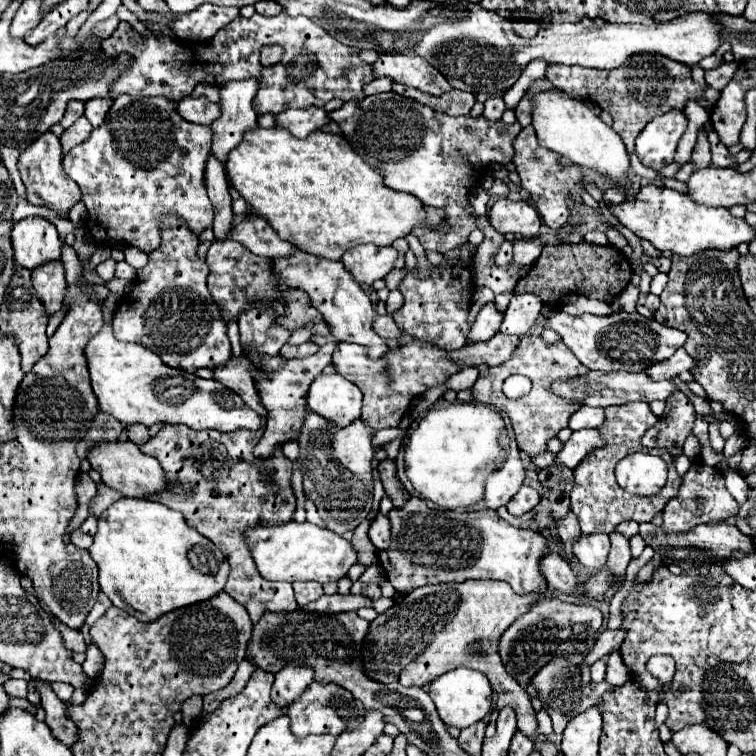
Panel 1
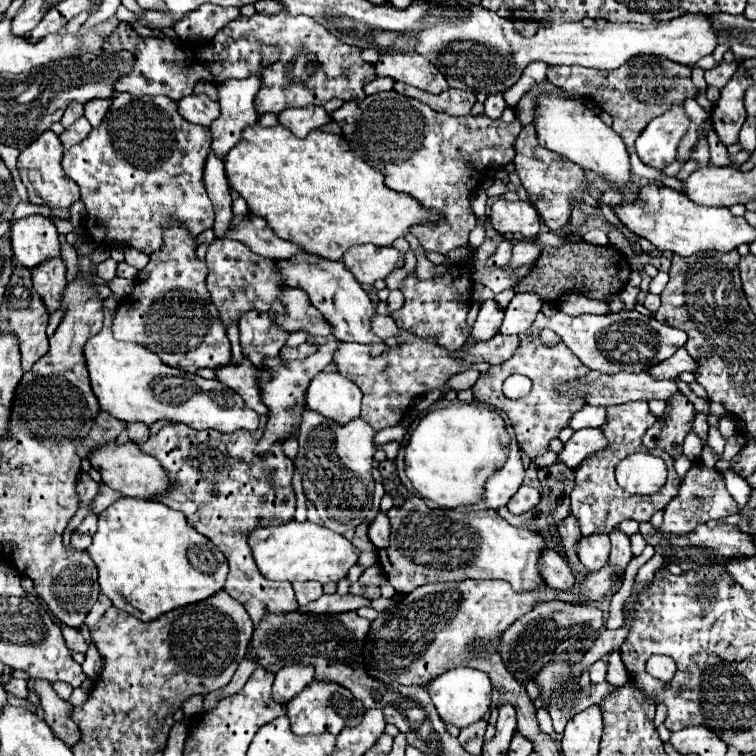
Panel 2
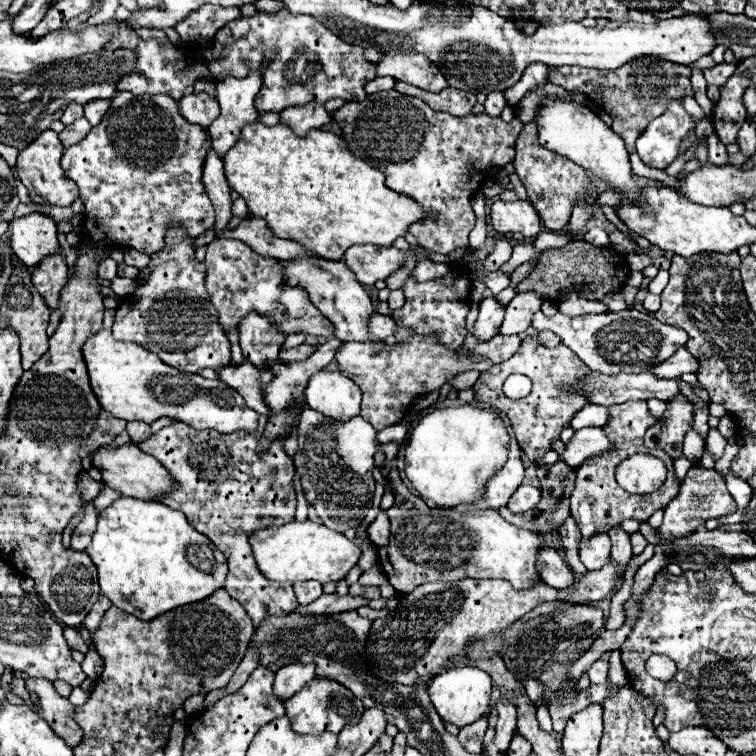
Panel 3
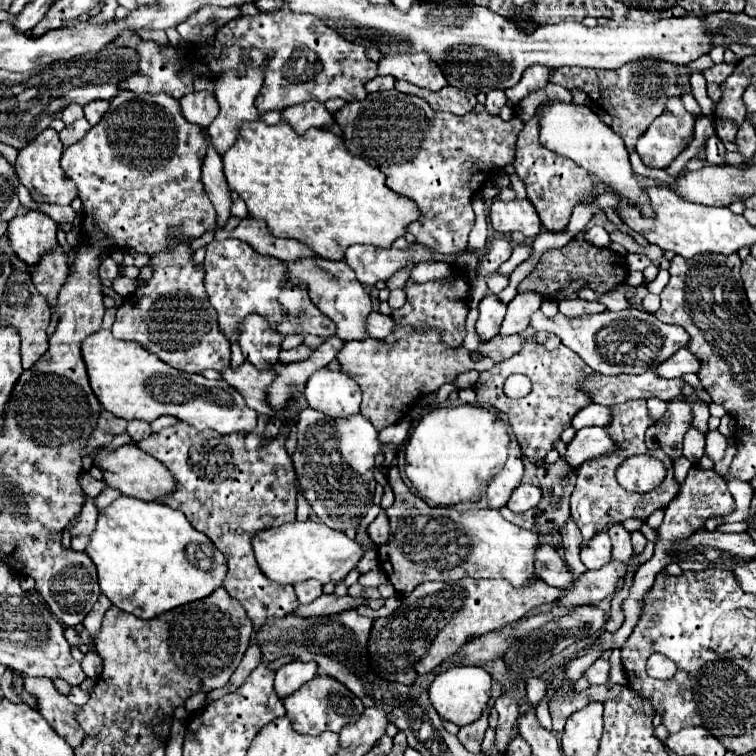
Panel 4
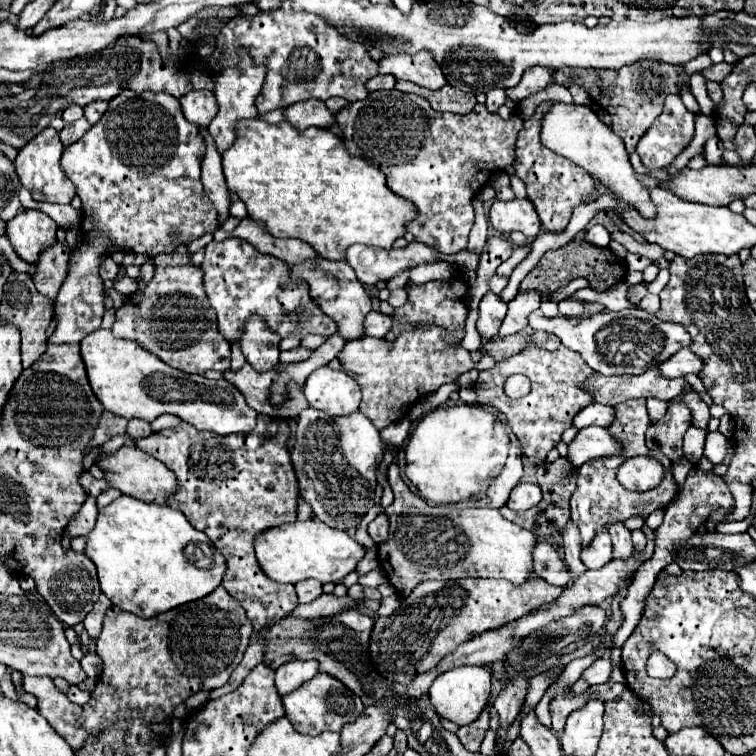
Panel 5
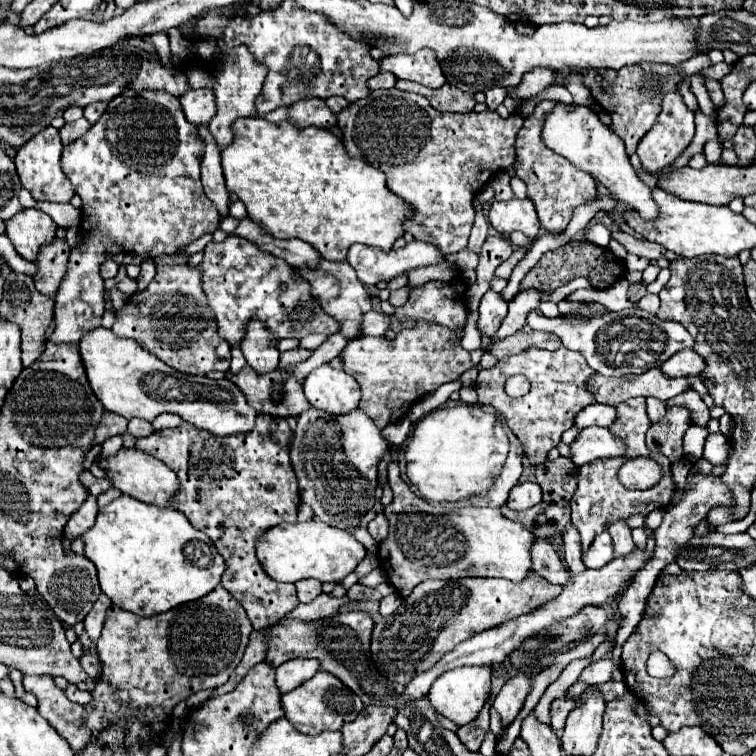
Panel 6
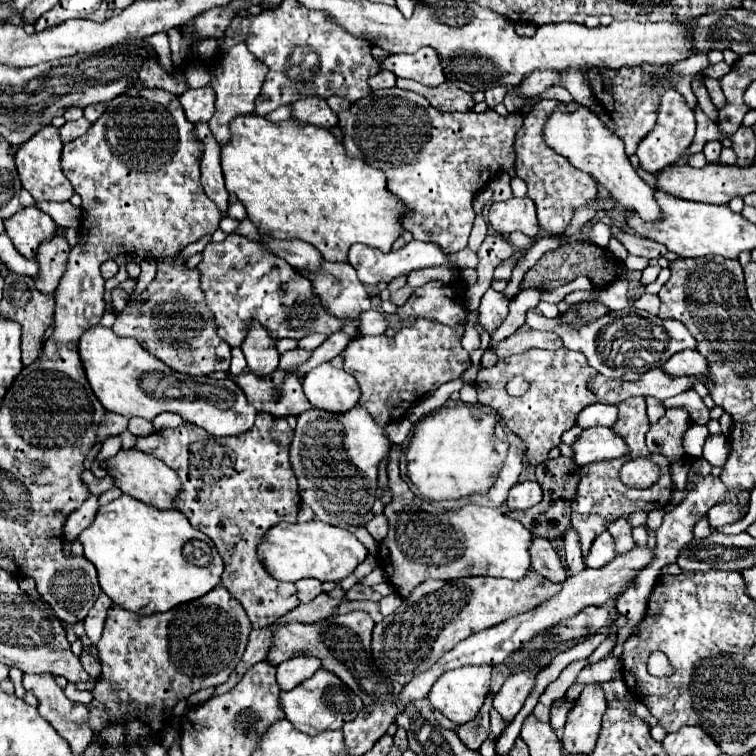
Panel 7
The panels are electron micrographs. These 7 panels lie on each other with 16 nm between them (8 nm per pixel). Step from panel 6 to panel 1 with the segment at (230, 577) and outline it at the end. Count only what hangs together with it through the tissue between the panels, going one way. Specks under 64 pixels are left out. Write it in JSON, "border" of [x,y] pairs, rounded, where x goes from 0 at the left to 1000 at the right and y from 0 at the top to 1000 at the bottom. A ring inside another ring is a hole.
{"border":[[[214,563],[212,571],[188,590],[190,601],[204,603],[212,611],[220,630],[220,646],[206,656],[196,656],[196,661],[241,677],[249,696],[280,714],[296,730],[307,749],[296,783],[328,807],[333,823],[344,820],[352,807],[381,810],[394,804],[386,772],[349,767],[331,738],[328,722],[323,720],[323,701],[328,696],[376,693],[386,688],[392,675],[392,659],[384,643],[386,611],[370,593],[365,593],[362,603],[352,611],[352,624],[357,624],[368,640],[368,653],[362,653],[352,643],[349,627],[341,622],[347,611],[333,603],[333,593],[344,577],[347,569],[312,569],[304,574],[291,574],[286,569],[259,571],[243,563]]]}

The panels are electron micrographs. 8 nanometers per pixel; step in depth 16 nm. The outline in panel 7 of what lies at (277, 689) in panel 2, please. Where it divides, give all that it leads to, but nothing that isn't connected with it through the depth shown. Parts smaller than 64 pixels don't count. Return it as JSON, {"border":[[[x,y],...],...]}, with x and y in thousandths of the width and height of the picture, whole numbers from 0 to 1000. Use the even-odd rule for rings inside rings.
{"border":[[[392,868],[376,878],[368,881],[365,889],[365,902],[370,907],[373,915],[392,910],[394,905],[399,905],[402,899],[407,899],[418,886],[423,884],[423,873],[418,870],[402,870],[402,868]]]}

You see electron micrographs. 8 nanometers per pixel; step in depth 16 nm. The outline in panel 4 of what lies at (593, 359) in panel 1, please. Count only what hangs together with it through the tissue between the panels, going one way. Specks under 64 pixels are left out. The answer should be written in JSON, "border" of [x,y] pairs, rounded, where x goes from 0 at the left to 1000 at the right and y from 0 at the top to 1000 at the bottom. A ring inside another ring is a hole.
{"border":[[[828,407],[823,413],[796,413],[796,415],[775,415],[765,421],[751,421],[746,415],[735,415],[733,421],[722,421],[714,410],[704,418],[706,437],[733,439],[746,458],[762,466],[786,492],[796,495],[847,495],[857,487],[865,487],[884,476],[894,463],[910,458],[910,439],[892,429],[870,426],[870,421],[860,413],[847,413],[841,407]]]}

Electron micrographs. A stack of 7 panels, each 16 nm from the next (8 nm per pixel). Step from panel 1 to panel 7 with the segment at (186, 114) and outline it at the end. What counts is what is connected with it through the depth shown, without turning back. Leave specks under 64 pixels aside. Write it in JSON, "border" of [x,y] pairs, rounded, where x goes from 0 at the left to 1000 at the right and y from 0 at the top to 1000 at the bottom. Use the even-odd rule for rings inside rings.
{"border":[[[275,114],[265,116],[265,119],[249,119],[249,122],[243,122],[243,127],[238,127],[238,138],[243,143],[246,156],[254,164],[275,161],[280,156],[280,151],[286,148],[283,122]]]}

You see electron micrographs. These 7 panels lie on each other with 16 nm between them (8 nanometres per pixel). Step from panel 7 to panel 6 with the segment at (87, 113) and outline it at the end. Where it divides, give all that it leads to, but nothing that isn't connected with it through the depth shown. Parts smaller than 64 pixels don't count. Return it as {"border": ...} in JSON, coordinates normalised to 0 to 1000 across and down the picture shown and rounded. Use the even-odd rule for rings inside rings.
{"border":[[[119,138],[116,143],[111,143],[111,156],[119,161],[119,164],[127,164],[127,159],[138,151],[143,138]]]}

